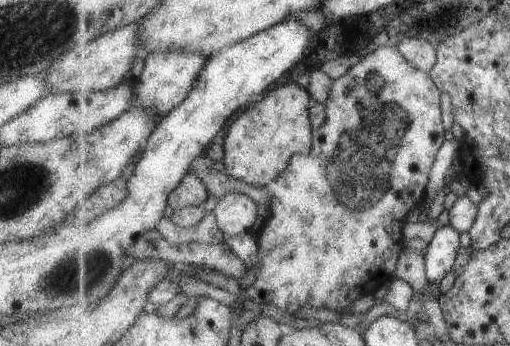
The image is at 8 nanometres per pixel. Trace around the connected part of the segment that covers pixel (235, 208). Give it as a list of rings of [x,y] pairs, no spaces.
[[[239,192],[222,197],[213,212],[220,229],[229,238],[244,234],[258,219],[257,202]]]

